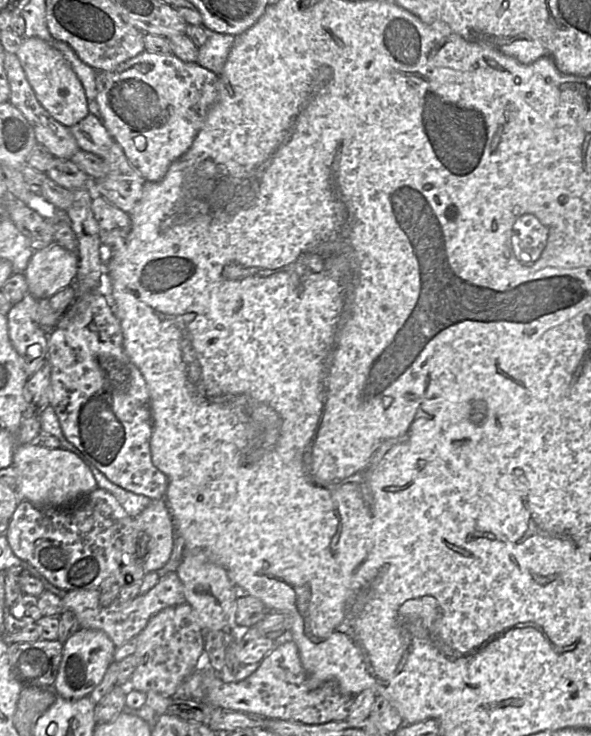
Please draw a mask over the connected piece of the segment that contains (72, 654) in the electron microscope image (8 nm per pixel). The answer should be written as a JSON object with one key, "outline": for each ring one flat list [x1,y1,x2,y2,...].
{"outline":[[80,628,63,644,62,658,54,683,57,693,67,700,88,696,102,681,109,665,114,661,115,644,101,630]]}

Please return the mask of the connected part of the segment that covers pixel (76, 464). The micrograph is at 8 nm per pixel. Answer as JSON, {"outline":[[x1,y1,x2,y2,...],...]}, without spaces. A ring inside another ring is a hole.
{"outline":[[37,443,21,444,13,454,17,481,14,487,19,501,29,501,37,507,68,508,98,487,88,465,76,454,62,447,49,449]]}

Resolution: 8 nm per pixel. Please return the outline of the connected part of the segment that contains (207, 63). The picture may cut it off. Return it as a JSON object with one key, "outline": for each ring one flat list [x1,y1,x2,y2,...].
{"outline":[[208,32,205,45,198,48,196,62,219,76,234,43,235,37,233,35]]}

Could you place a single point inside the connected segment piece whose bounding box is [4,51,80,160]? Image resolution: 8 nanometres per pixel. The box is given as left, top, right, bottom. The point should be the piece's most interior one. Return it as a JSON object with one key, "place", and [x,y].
{"place":[56,138]}

